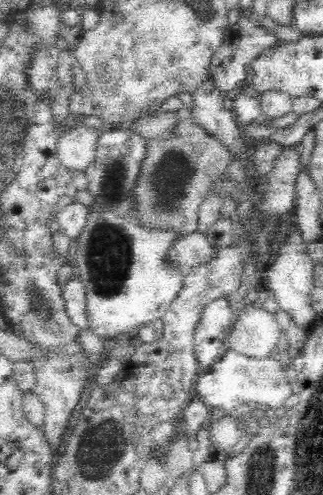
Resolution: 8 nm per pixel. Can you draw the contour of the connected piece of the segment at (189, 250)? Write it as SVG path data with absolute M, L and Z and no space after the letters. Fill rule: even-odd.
M197 230L180 238L170 250L170 257L186 268L207 264L216 260L220 254L220 246L213 246L205 235Z

